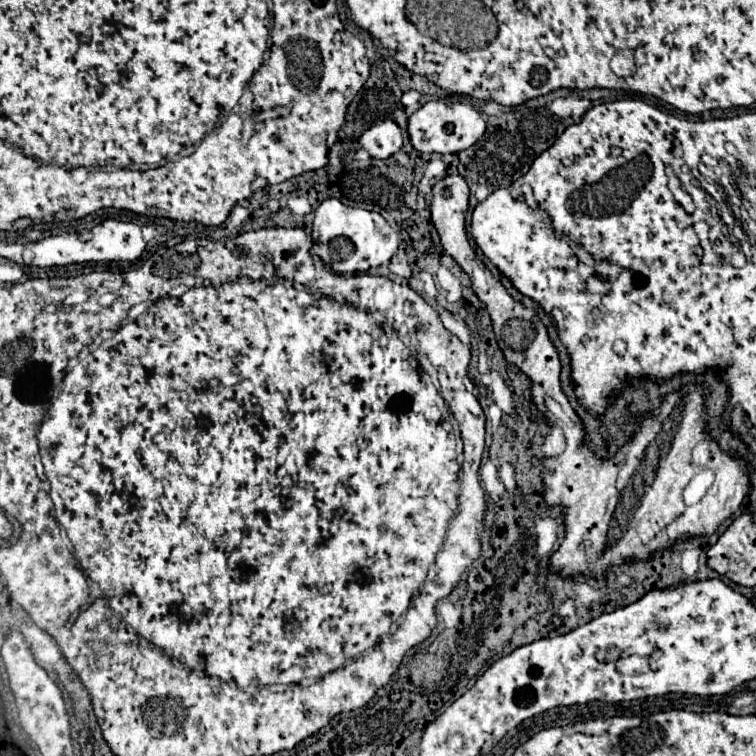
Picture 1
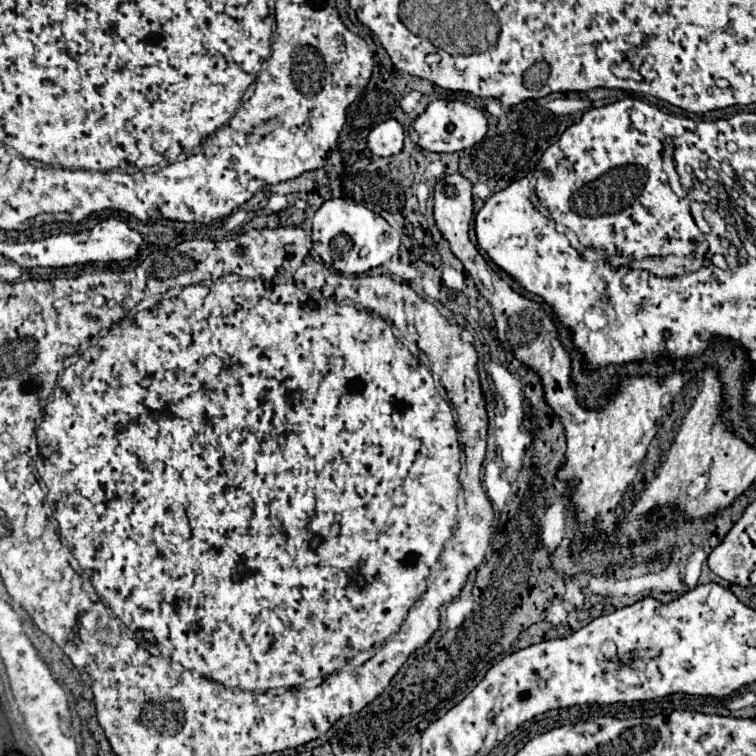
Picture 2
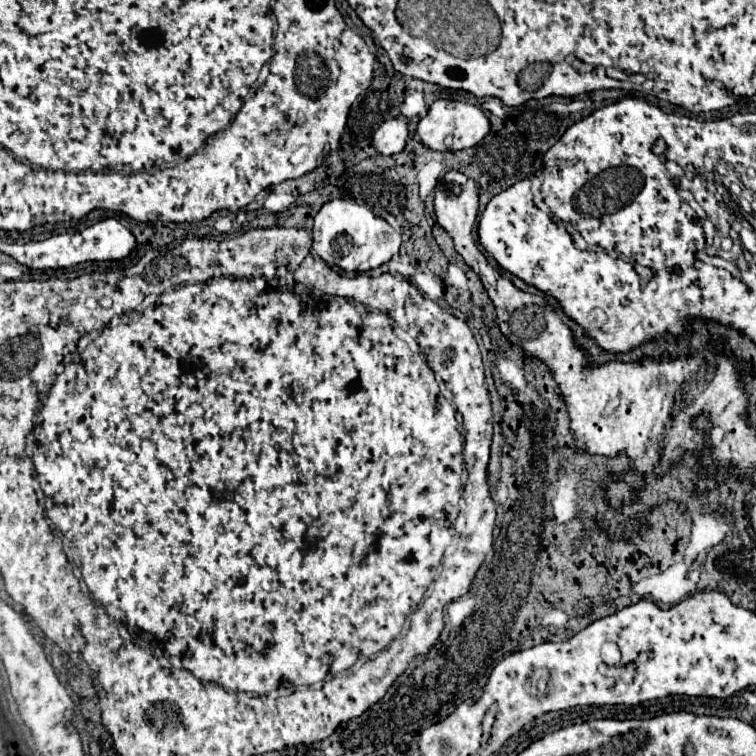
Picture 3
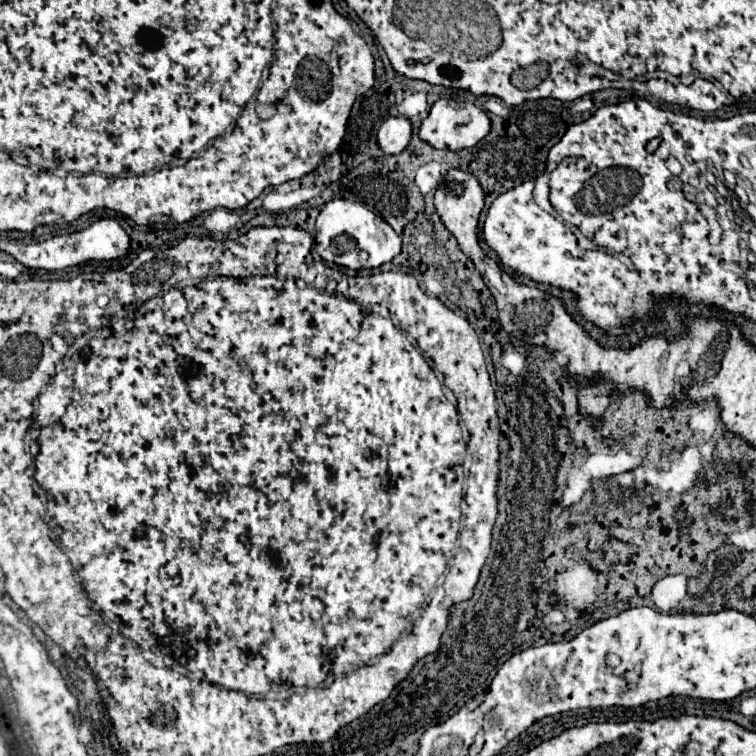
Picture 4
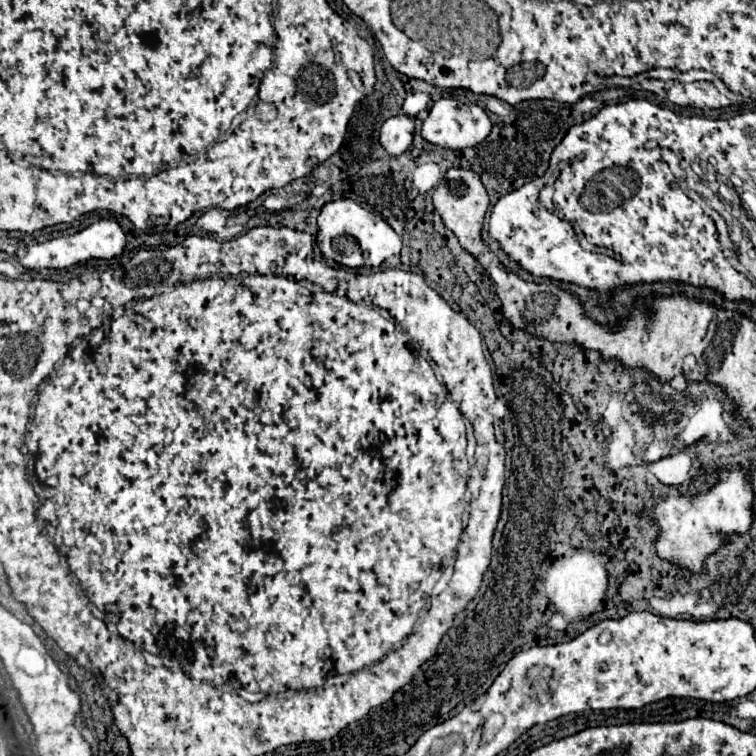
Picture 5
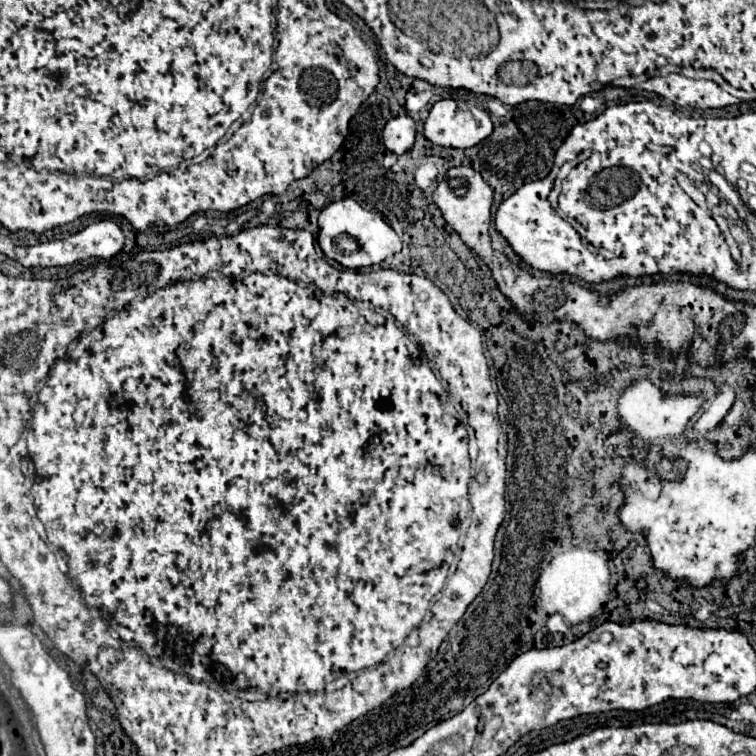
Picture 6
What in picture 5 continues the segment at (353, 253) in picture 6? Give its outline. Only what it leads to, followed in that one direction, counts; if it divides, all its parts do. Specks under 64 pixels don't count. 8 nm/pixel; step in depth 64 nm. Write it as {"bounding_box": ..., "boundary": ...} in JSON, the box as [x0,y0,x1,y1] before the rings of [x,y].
{"bounding_box":[316,198,402,268],"boundary":[[[350,198],[328,202],[322,206],[318,216],[316,244],[326,260],[332,260],[346,268],[378,268],[390,256],[400,254],[402,248],[400,236],[378,212],[364,210]]]}

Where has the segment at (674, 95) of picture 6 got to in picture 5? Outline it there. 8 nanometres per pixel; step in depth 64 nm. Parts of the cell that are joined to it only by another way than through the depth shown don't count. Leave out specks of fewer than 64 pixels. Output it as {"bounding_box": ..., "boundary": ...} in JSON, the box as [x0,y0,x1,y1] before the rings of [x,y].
{"bounding_box":[640,80,732,110],"boundary":[[[650,80],[648,84],[646,82],[640,82],[642,90],[650,90],[654,92],[658,98],[662,100],[668,100],[672,104],[678,104],[678,106],[692,106],[692,108],[700,108],[700,110],[714,110],[714,108],[724,108],[724,106],[730,106],[732,100],[724,94],[718,92],[718,88],[712,84],[712,82],[692,82],[692,84],[682,84],[682,82],[674,82],[674,80],[666,80],[666,82],[660,82],[660,80]]]}

